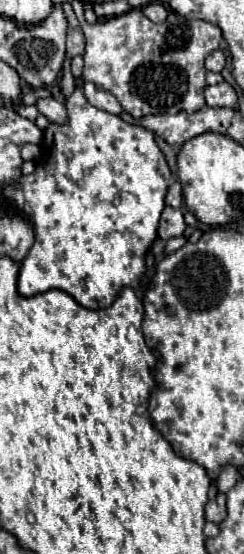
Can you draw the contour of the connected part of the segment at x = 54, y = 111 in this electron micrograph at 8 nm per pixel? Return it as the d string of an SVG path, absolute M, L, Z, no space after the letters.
M44 97L44 99L38 99L36 101L36 107L42 115L48 117L48 121L52 123L62 123L66 121L66 109L60 101L56 101L54 97Z

